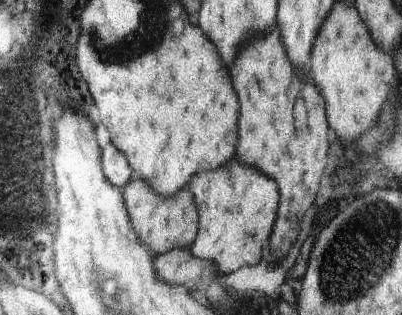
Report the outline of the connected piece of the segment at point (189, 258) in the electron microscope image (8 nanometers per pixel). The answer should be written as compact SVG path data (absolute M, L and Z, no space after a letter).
M186 247L172 249L154 257L156 274L162 281L172 285L184 285L186 289L200 287L200 271L206 265L204 261L196 259Z

